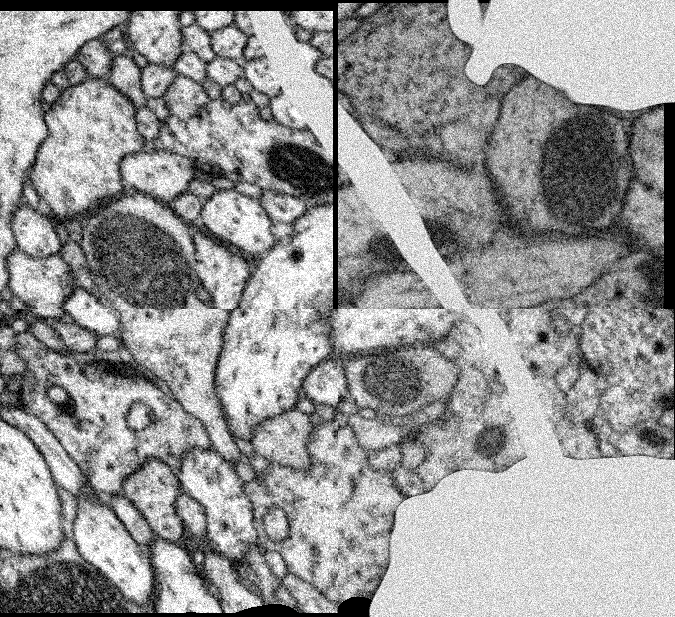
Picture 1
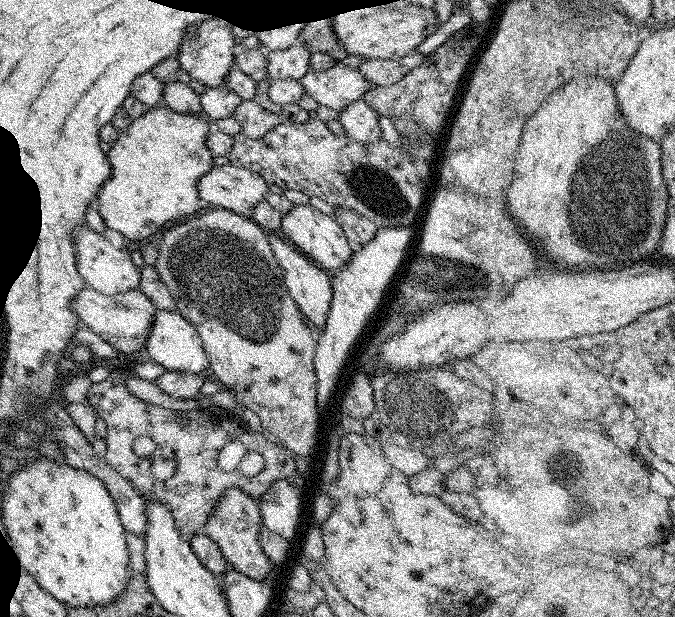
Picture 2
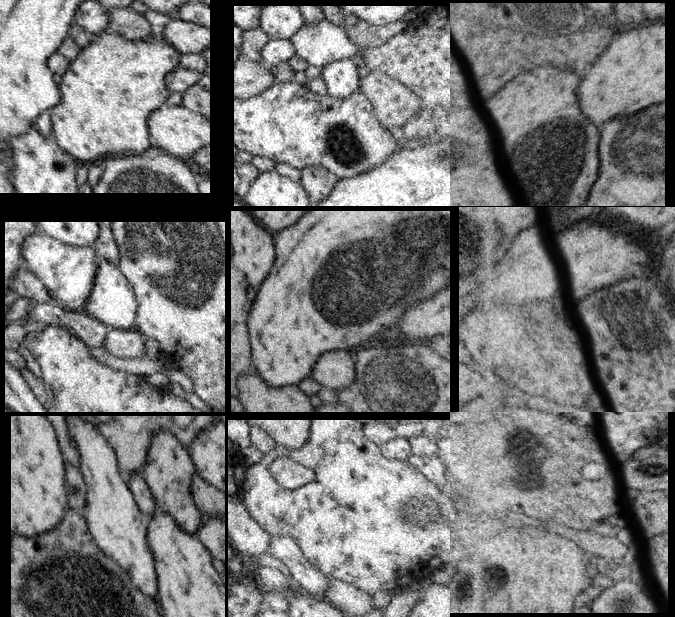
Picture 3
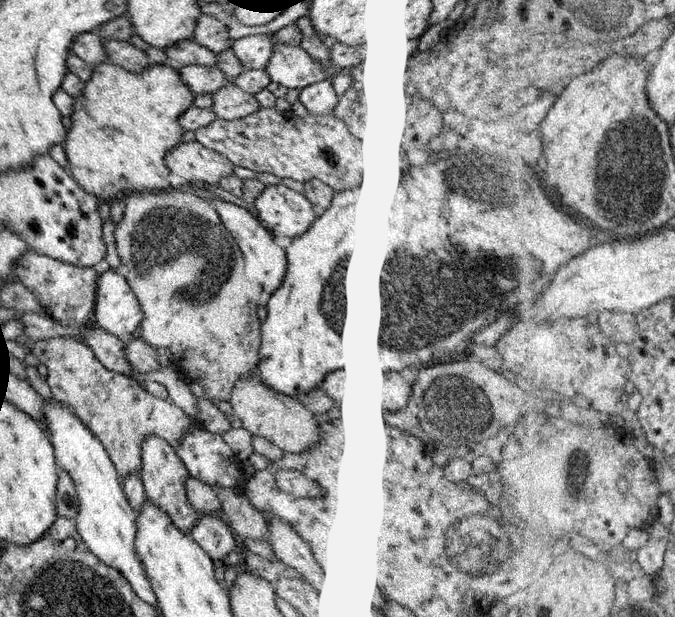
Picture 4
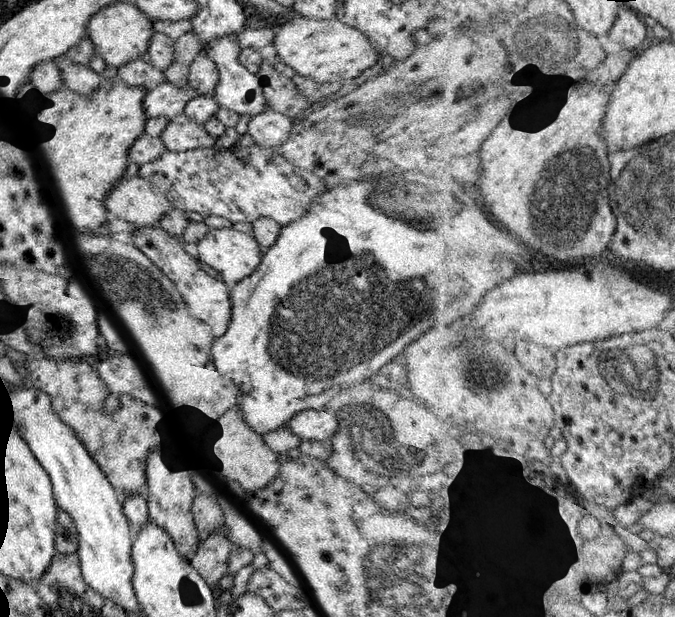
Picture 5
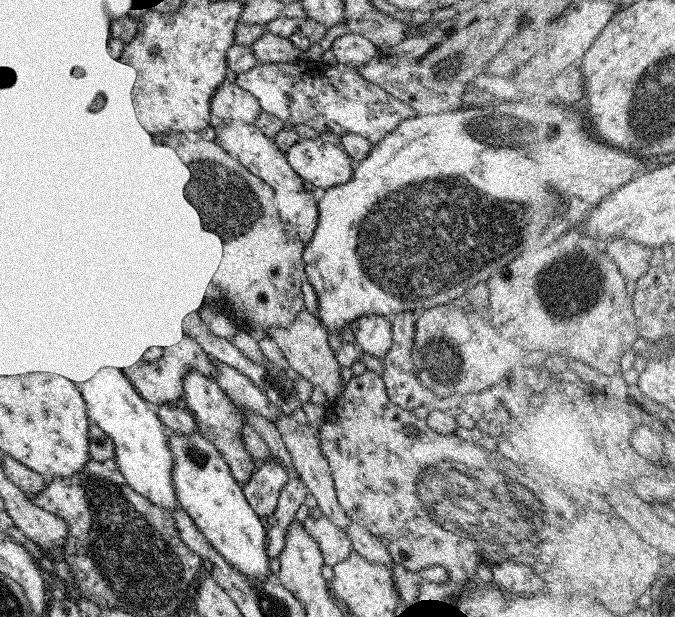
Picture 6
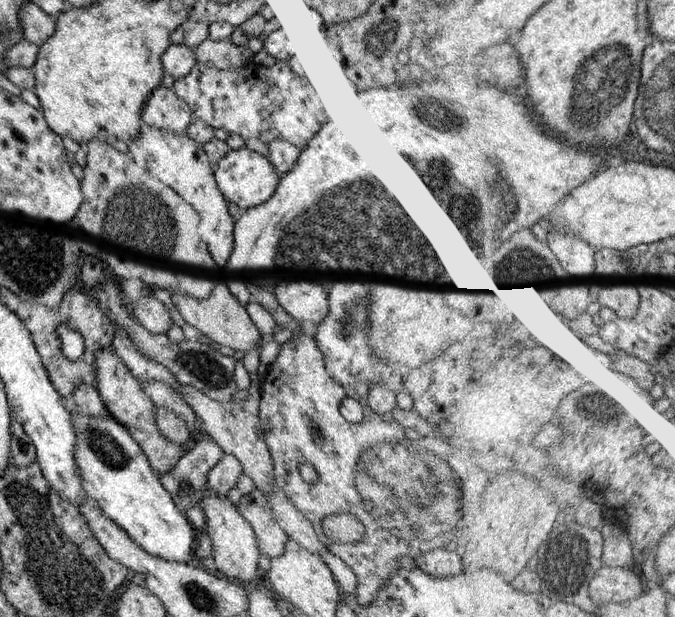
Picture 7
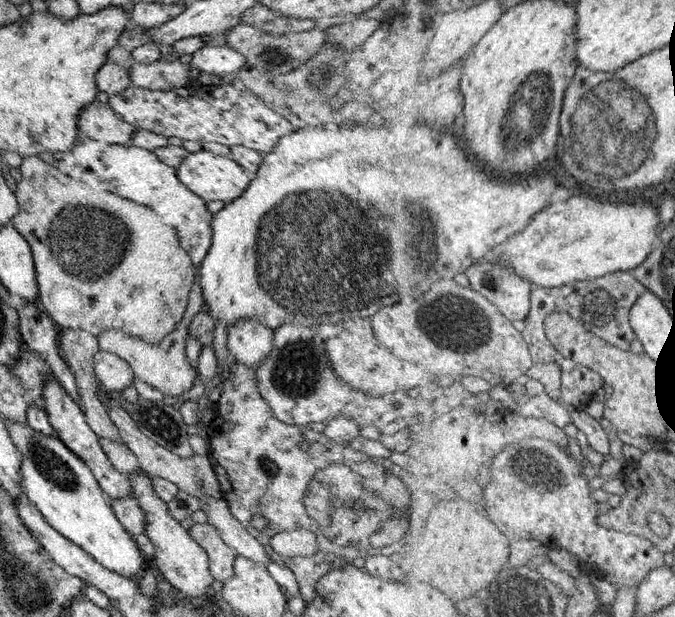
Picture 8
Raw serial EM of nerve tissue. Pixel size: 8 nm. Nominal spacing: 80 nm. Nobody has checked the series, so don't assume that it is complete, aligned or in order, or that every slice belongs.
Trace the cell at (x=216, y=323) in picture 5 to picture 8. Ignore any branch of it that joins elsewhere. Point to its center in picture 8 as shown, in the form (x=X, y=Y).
(x=128, y=170)

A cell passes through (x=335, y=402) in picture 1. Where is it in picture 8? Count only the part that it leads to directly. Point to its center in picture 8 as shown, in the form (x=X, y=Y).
(x=249, y=342)

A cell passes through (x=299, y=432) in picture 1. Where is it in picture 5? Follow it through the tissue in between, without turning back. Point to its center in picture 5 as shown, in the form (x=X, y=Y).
(x=238, y=452)

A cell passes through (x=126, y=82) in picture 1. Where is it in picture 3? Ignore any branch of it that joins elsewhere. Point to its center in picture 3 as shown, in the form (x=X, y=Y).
(x=125, y=21)

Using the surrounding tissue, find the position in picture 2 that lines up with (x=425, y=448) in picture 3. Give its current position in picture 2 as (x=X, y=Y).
(x=456, y=474)

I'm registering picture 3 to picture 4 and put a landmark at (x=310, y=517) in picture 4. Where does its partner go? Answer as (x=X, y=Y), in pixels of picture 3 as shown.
(x=295, y=504)

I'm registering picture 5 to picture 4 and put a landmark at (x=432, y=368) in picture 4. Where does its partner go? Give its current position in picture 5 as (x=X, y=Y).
(x=338, y=395)

